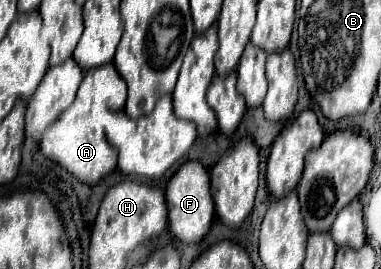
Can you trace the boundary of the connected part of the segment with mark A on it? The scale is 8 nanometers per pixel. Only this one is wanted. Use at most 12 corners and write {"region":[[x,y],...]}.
{"region":[[111,62],[85,72],[41,152],[81,182],[117,166],[103,120],[123,110]]}

